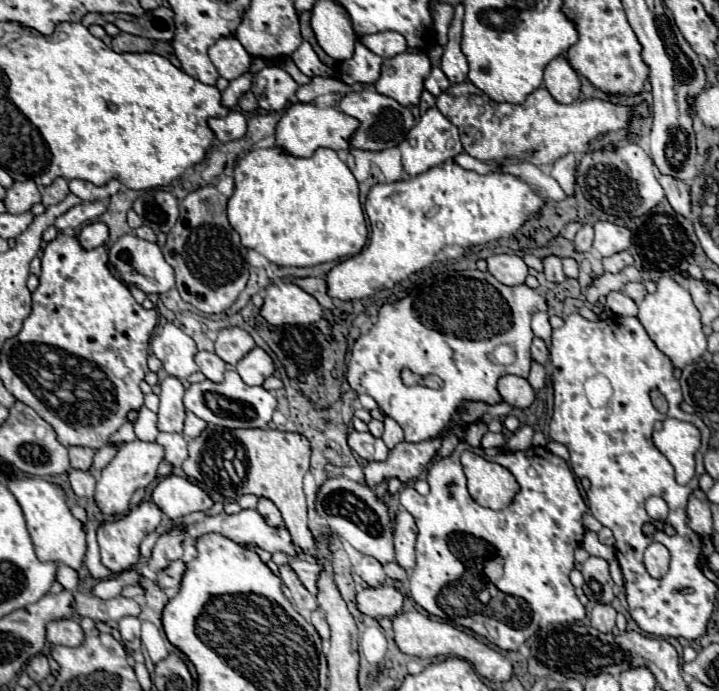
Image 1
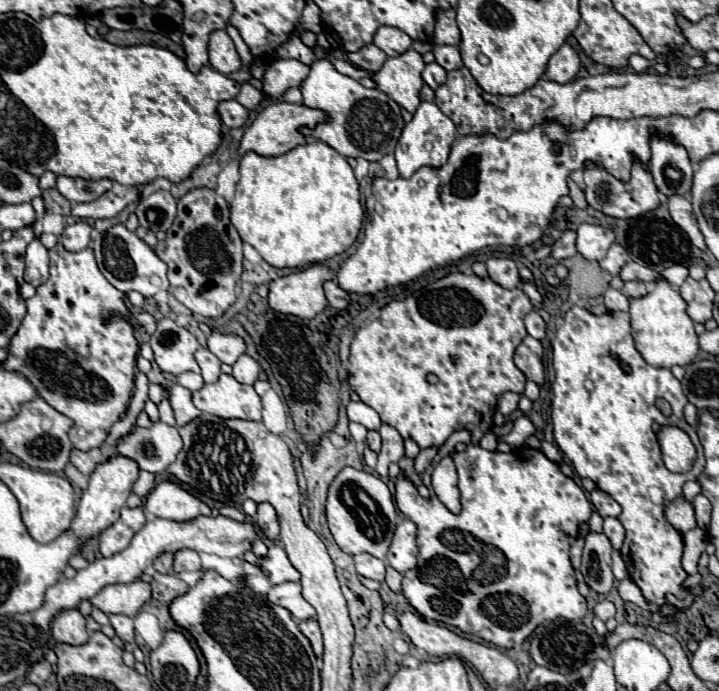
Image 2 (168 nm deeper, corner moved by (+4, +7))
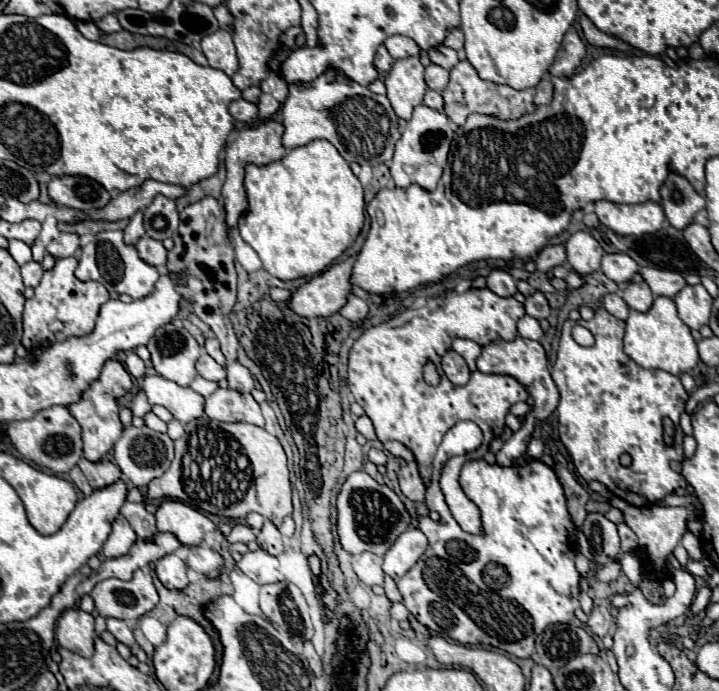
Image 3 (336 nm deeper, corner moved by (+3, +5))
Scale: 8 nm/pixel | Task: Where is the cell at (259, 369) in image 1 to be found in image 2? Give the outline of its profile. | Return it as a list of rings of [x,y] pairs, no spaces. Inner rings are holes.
[[[240,355],[238,357],[238,361],[232,365],[234,367],[234,377],[240,381],[240,383],[246,383],[246,385],[252,385],[256,379],[258,379],[258,373],[262,371],[262,367],[260,367],[260,363],[254,359],[254,357],[250,357],[250,355]]]

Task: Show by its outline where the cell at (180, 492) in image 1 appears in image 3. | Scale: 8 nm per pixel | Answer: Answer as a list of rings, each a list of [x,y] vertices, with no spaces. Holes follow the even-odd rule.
[[[163,501],[157,509],[157,531],[173,533],[183,547],[199,545],[205,533],[215,531],[215,523],[197,509],[181,501]]]

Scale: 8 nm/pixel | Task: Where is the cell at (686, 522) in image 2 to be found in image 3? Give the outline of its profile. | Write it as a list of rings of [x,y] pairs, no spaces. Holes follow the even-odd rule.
[[[619,497],[611,499],[611,505],[621,509],[625,515],[625,523],[635,531],[635,535],[639,537],[639,547],[645,549],[647,557],[649,557],[649,567],[653,571],[653,577],[657,579],[665,569],[665,559],[669,553],[673,553],[673,549],[679,545],[683,533],[685,533],[685,521],[689,517],[697,517],[699,511],[693,503],[689,505],[681,505],[681,507],[657,507],[657,505],[647,505],[647,507],[635,507],[625,503]]]

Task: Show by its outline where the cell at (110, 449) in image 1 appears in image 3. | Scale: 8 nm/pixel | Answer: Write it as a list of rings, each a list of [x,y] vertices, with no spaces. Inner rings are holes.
[[[137,393],[135,403],[131,403],[131,411],[133,411],[133,415],[137,415],[137,417],[145,417],[145,413],[147,413],[149,409],[151,409],[151,407],[149,407],[145,395],[143,395],[143,393]]]

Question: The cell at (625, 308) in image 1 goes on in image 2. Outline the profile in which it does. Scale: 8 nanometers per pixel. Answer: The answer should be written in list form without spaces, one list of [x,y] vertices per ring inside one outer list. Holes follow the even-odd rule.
[[[606,289],[604,305],[608,311],[628,311],[628,297],[622,295],[618,289]]]

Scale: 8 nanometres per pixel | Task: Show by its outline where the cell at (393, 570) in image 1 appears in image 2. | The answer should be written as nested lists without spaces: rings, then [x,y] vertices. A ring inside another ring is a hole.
[[[386,565],[386,583],[388,583],[388,587],[394,591],[394,593],[398,593],[402,587],[400,587],[400,583],[402,583],[402,575],[396,571],[396,569],[392,569],[390,565]]]

